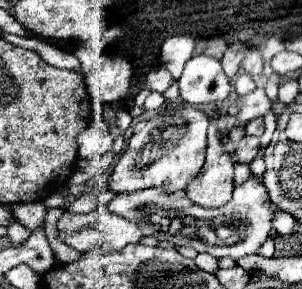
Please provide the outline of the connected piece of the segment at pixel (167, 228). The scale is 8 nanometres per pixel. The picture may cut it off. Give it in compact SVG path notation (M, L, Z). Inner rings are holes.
M248 180L246 184L236 186L232 200L220 208L202 208L194 204L184 192L166 196L162 188L148 188L142 192L134 192L134 196L114 196L114 200L108 202L108 210L138 222L146 236L154 236L160 242L190 246L198 252L208 252L216 258L230 256L238 260L246 254L254 254L272 234L272 212L266 200L266 186L256 180Z

